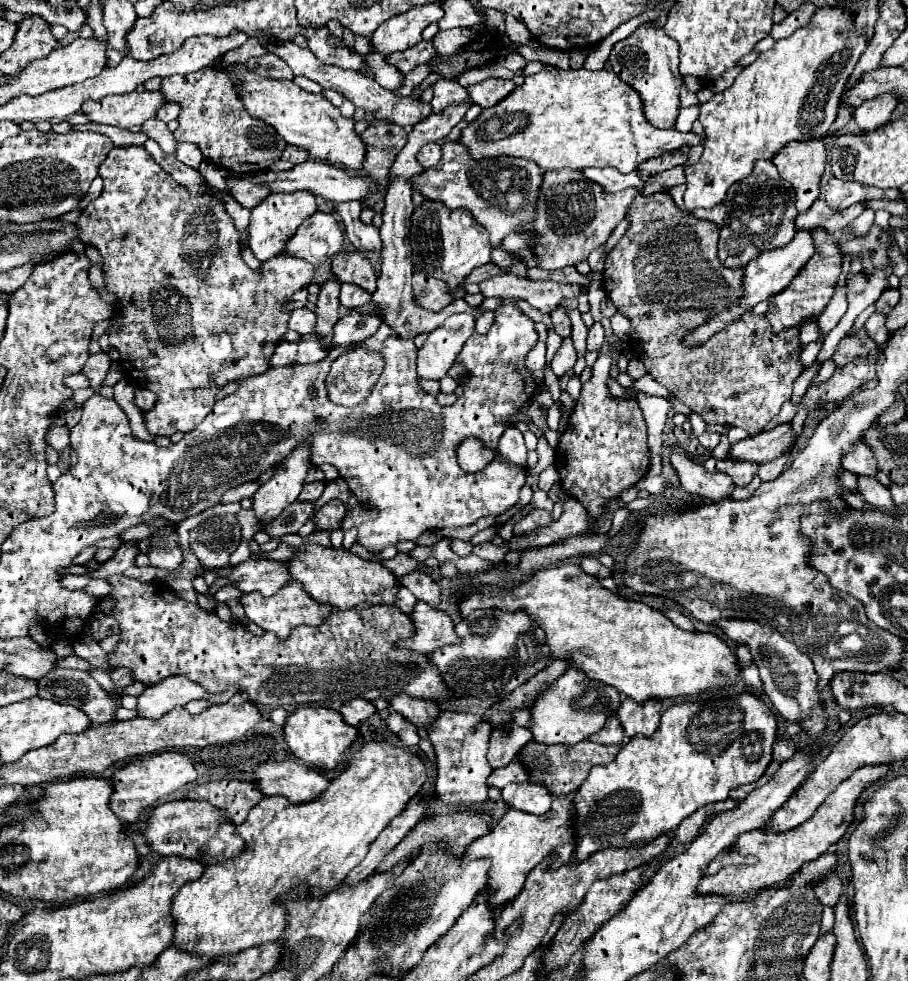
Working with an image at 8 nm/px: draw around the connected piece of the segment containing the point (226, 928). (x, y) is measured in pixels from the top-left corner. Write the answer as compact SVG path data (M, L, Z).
M367 742L351 754L349 766L337 778L333 778L327 790L323 790L315 800L305 804L291 804L285 796L263 798L249 812L247 820L237 826L237 834L243 838L245 850L225 862L209 864L199 880L187 882L175 894L171 908L171 916L175 920L173 944L197 956L219 958L271 940L279 940L287 926L279 896L287 894L303 882L313 886L311 890L315 896L339 886L345 876L365 858L369 846L383 832L383 828L405 810L425 780L427 766L417 752L387 742Z

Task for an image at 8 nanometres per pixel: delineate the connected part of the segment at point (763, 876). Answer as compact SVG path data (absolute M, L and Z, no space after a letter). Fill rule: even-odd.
M885 764L877 766L863 766L859 772L855 772L851 778L847 778L843 784L835 788L835 792L817 808L811 820L803 822L799 828L785 832L783 836L771 836L763 830L751 830L745 836L739 836L739 842L733 844L733 850L743 856L757 856L755 866L737 866L737 868L725 868L725 872L717 872L713 876L703 876L699 882L699 890L705 894L719 894L719 896L741 896L747 892L757 892L759 888L777 884L779 880L787 880L793 874L801 870L805 862L817 860L821 854L825 854L833 844L837 844L847 828L855 822L853 808L861 796L863 790L879 782L887 774Z

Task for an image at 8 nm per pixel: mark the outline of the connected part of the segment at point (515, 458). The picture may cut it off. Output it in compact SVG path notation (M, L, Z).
M509 426L503 432L497 450L509 462L515 462L519 466L527 464L527 448L525 448L525 442L523 442L523 434L515 426Z

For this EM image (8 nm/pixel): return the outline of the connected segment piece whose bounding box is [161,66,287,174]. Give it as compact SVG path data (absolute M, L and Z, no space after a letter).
M201 68L199 72L191 72L185 76L169 76L161 84L161 92L165 102L175 102L181 106L177 116L177 130L173 132L177 142L191 142L201 152L203 158L213 160L213 164L227 168L237 174L257 174L269 170L269 166L281 158L287 142L267 124L247 116L231 78L213 68Z

